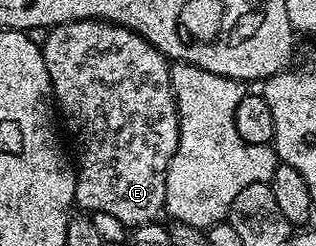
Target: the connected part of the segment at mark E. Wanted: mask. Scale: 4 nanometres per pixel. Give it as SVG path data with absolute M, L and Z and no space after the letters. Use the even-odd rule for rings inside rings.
M100 18L65 22L53 27L47 34L50 35L44 40L41 39L40 45L44 56L44 64L48 64L48 76L52 80L56 110L64 126L64 121L66 121L66 126L70 129L75 144L78 145L78 158L76 154L78 183L74 193L77 209L82 212L89 212L94 216L107 214L108 217L123 222L127 228L143 226L145 222L155 221L159 217L158 213L161 215L166 205L166 173L168 172L168 164L178 147L178 102L174 99L174 89L170 79L171 63L152 43L146 38L141 38L129 26L120 26L116 22L103 22Z

